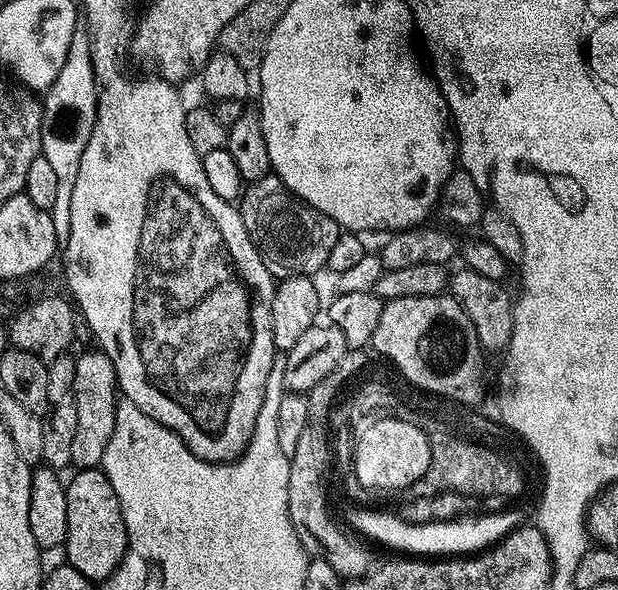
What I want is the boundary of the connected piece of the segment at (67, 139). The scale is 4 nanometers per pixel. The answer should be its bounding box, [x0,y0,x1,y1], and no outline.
[41,28,97,243]

